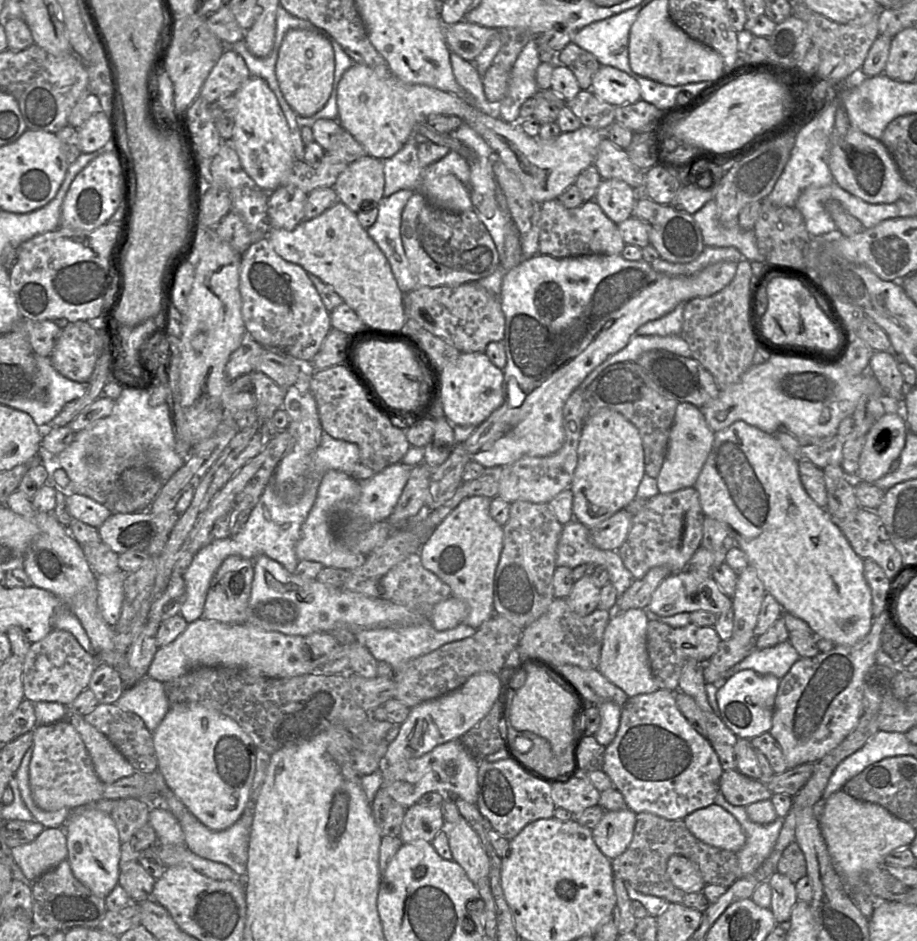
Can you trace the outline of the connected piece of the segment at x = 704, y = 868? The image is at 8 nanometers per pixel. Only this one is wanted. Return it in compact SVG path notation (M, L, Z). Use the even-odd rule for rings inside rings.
M649 812L636 814L633 838L628 848L612 860L614 877L629 882L639 893L656 896L703 913L710 903L702 892L683 892L672 884L667 875L667 861L672 855L680 855L694 862L708 885L728 888L739 879L736 853L700 841L689 831L684 820L668 820Z

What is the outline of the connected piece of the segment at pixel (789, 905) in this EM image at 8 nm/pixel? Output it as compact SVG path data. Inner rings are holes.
M776 872L767 880L771 888L770 910L777 923L788 922L798 899L795 884L786 876Z

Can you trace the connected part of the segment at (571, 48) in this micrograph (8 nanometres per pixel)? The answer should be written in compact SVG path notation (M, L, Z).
M572 41L557 53L555 64L565 66L572 71L581 90L590 89L593 76L601 66L592 53Z

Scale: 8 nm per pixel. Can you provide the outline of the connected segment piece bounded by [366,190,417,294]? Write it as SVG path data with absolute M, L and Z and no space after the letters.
M400 190L383 197L377 205L376 221L366 229L387 258L397 285L404 294L417 288L400 235L402 211L413 193L413 190Z

